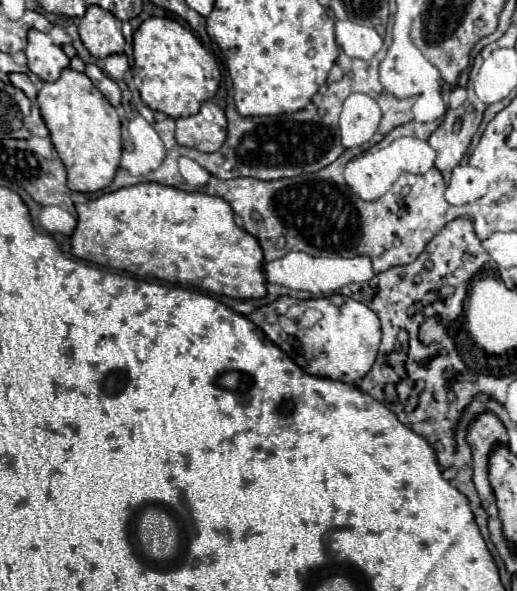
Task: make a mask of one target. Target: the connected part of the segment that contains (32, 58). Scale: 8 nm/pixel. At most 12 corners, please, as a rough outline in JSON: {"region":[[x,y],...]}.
{"region":[[47,33],[27,35],[27,67],[57,81],[69,57]]}

